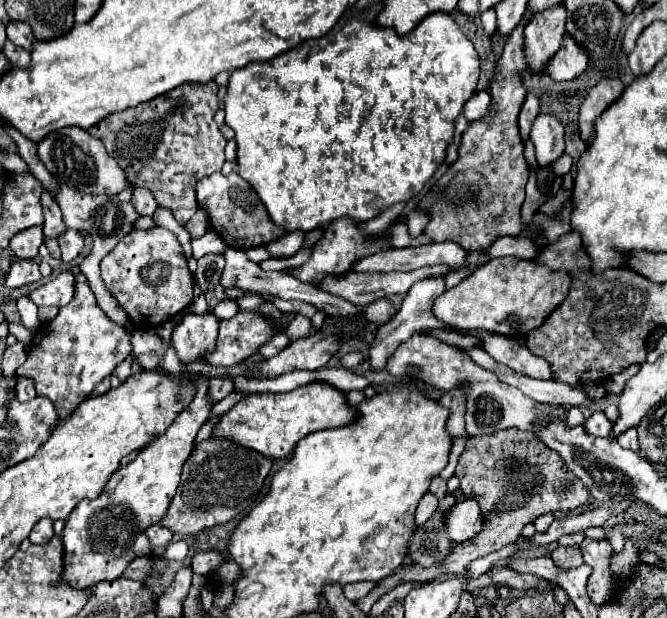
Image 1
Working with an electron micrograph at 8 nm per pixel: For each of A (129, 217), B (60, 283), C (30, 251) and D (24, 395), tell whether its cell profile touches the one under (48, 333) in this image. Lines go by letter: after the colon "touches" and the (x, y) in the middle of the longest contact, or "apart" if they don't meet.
A: touches (97, 302)
B: touches (73, 295)
C: apart
D: touches (30, 380)

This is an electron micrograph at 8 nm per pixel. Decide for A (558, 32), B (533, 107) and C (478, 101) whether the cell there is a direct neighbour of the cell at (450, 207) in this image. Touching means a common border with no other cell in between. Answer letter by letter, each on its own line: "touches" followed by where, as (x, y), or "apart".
A: touches (524, 43)
B: touches (517, 118)
C: touches (487, 108)

